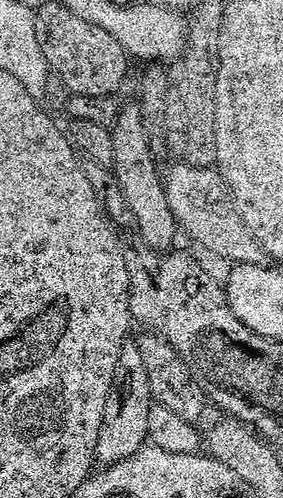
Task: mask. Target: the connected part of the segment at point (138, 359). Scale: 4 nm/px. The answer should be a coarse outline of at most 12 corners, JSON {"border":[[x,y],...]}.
{"border":[[125,342],[96,458],[105,468],[144,450],[152,386]]}

